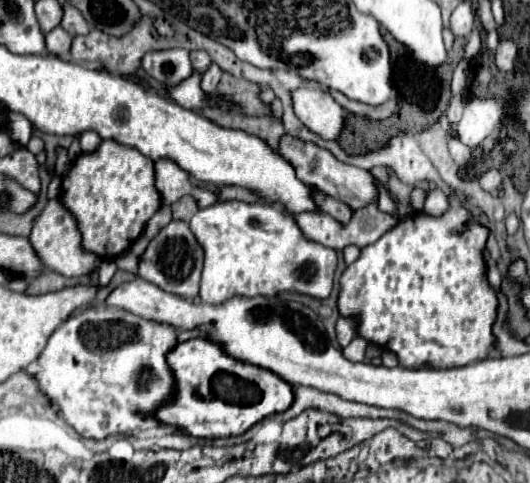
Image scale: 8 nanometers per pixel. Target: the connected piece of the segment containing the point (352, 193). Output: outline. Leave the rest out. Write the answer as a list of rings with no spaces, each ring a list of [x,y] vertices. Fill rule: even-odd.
[[[283,135],[279,139],[279,155],[283,155],[287,163],[291,163],[299,181],[303,181],[305,185],[321,189],[323,193],[335,197],[337,201],[349,205],[353,211],[361,209],[363,205],[369,205],[371,201],[377,201],[377,197],[379,197],[377,185],[373,183],[373,175],[369,171],[339,161],[331,151],[327,151],[327,149],[323,149],[311,141],[291,137],[291,143],[289,143],[289,135]]]

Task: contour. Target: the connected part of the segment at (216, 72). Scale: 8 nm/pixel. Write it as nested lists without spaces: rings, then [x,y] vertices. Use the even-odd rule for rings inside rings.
[[[215,63],[203,73],[203,77],[201,77],[201,89],[203,89],[205,97],[211,97],[211,95],[215,93],[217,83],[219,83],[219,79],[221,79],[221,73],[223,73],[223,71],[221,71]]]

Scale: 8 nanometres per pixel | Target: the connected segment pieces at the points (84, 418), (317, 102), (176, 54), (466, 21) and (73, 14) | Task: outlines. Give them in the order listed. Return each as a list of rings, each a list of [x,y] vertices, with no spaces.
[[[93,307],[63,321],[53,331],[37,359],[39,371],[35,379],[41,391],[49,399],[57,401],[65,421],[83,437],[105,439],[109,435],[123,435],[133,429],[159,427],[151,413],[171,395],[171,369],[167,369],[165,355],[175,345],[177,339],[171,325],[155,325],[153,321],[143,321],[123,309]]]
[[[297,87],[291,91],[293,111],[297,119],[311,129],[313,133],[321,135],[323,139],[337,139],[339,131],[345,123],[345,109],[333,101],[329,93],[319,87]]]
[[[165,49],[163,53],[147,53],[143,57],[143,69],[149,77],[163,85],[179,85],[191,73],[191,61],[187,49]]]
[[[461,3],[453,15],[451,15],[451,31],[455,37],[469,37],[471,31],[475,27],[475,19],[473,19],[473,7],[471,3]]]
[[[65,5],[63,7],[63,19],[61,19],[61,27],[69,33],[69,35],[83,35],[89,33],[89,25],[87,21],[83,21],[83,15],[73,7],[73,5]]]

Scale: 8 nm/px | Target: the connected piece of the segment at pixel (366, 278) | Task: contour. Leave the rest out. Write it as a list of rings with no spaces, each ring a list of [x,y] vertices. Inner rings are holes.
[[[449,207],[443,215],[433,217],[427,215],[423,211],[413,211],[409,213],[405,219],[399,219],[397,225],[387,231],[381,239],[377,239],[375,243],[367,245],[361,249],[361,255],[357,261],[353,261],[351,265],[347,265],[347,269],[343,271],[341,279],[339,279],[339,297],[337,297],[337,309],[341,317],[351,317],[357,323],[357,335],[363,337],[367,343],[379,345],[385,351],[393,351],[399,359],[399,365],[405,369],[421,369],[425,365],[433,367],[433,369],[445,369],[445,367],[463,367],[469,365],[473,361],[479,359],[487,359],[489,355],[493,355],[495,351],[495,337],[493,337],[493,323],[497,319],[497,293],[495,289],[489,285],[487,281],[487,263],[483,259],[483,249],[487,245],[487,237],[489,237],[489,229],[485,225],[481,225],[477,221],[477,217],[465,209],[465,207]]]

